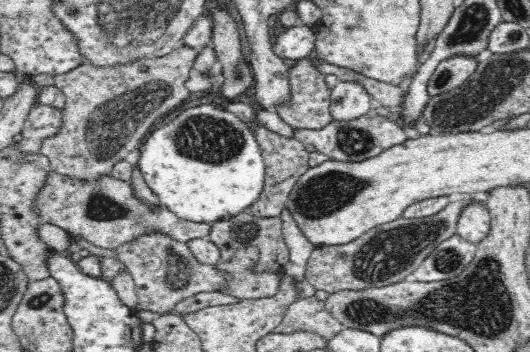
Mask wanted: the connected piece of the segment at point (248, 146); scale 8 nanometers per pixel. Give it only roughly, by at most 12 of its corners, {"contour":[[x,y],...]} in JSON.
{"contour":[[216,104],[160,124],[137,167],[176,216],[260,196],[249,124]]}

